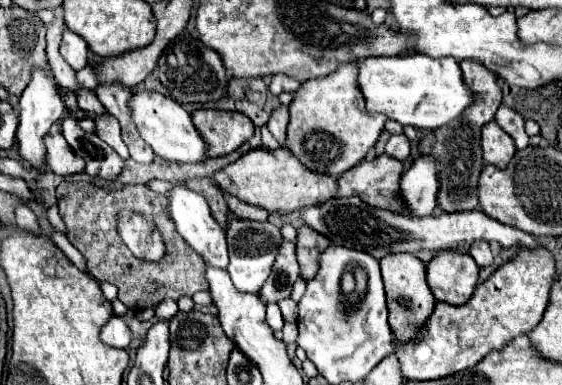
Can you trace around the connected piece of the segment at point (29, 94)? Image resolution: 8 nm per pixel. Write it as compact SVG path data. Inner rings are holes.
M31 68L31 82L23 90L23 96L19 98L19 128L17 128L17 140L19 140L19 152L23 160L27 160L35 168L45 166L45 146L43 136L49 132L51 124L61 120L65 116L65 102L59 94L59 86L53 82L53 78L47 74L45 68Z

